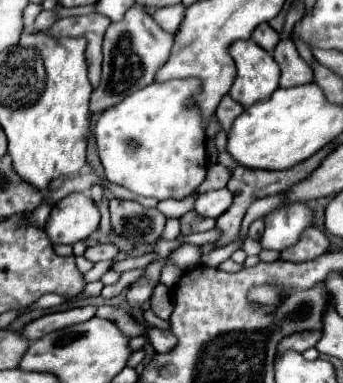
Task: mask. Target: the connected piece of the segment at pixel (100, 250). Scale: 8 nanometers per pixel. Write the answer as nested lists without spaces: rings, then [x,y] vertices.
[[[94,245],[94,247],[88,247],[84,251],[84,257],[92,263],[98,263],[98,261],[112,261],[114,257],[118,255],[118,249],[114,245]]]

